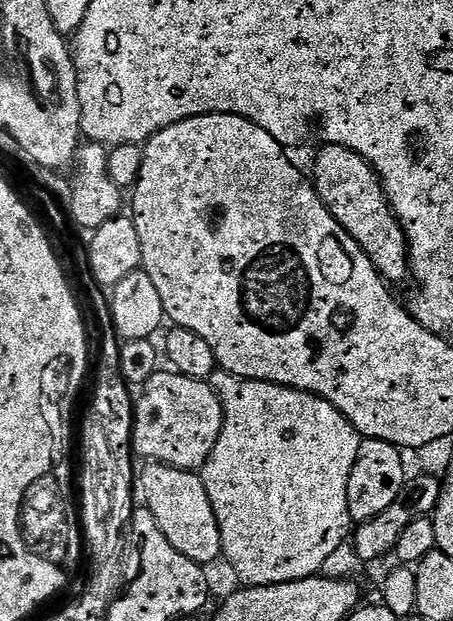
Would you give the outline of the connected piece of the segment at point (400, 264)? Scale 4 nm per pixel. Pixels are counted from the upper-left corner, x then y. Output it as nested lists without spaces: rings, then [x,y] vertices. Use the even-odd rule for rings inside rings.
[[[324,144],[319,148],[321,150],[316,154],[312,174],[310,170],[310,181],[322,204],[326,204],[334,220],[338,220],[338,224],[342,224],[342,228],[346,228],[350,237],[360,245],[362,252],[366,252],[366,256],[385,282],[407,283],[410,278],[408,241],[388,197],[384,195],[384,186],[374,168],[365,158],[358,156],[358,152],[345,146]]]

